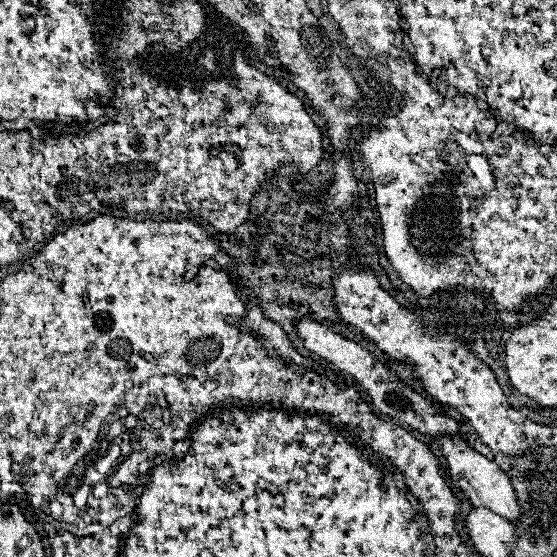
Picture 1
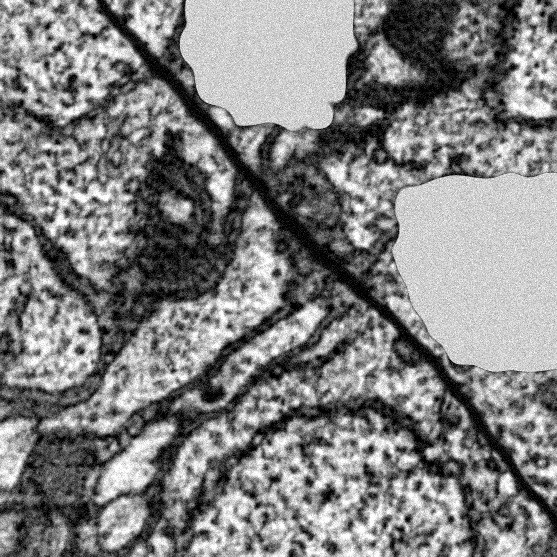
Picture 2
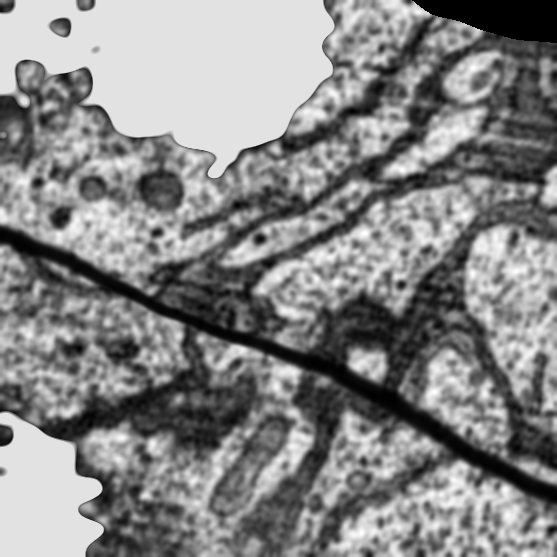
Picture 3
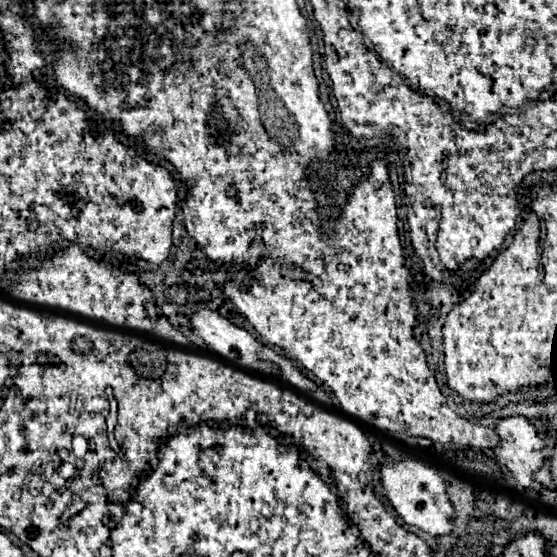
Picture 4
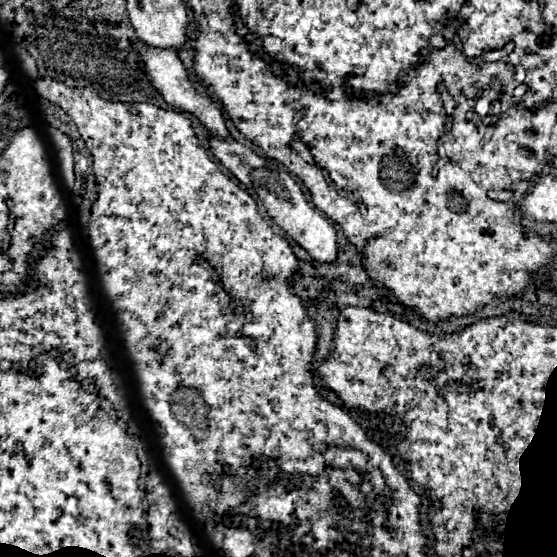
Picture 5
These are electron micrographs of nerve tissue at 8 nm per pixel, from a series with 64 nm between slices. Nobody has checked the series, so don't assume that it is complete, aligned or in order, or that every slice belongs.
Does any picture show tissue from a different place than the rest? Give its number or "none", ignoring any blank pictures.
none

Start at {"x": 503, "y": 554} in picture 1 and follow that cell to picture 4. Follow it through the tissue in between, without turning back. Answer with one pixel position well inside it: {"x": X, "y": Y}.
{"x": 420, "y": 497}

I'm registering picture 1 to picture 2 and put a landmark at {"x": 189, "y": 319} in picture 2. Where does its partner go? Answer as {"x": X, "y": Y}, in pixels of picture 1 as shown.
{"x": 418, "y": 325}

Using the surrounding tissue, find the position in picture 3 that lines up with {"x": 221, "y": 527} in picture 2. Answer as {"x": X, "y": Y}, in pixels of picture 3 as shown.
{"x": 386, "y": 48}

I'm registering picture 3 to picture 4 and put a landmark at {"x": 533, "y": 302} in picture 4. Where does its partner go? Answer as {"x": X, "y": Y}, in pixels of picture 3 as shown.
{"x": 539, "y": 337}

